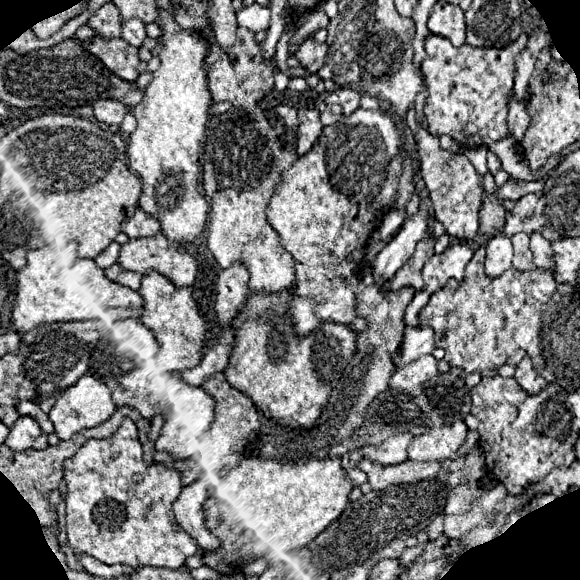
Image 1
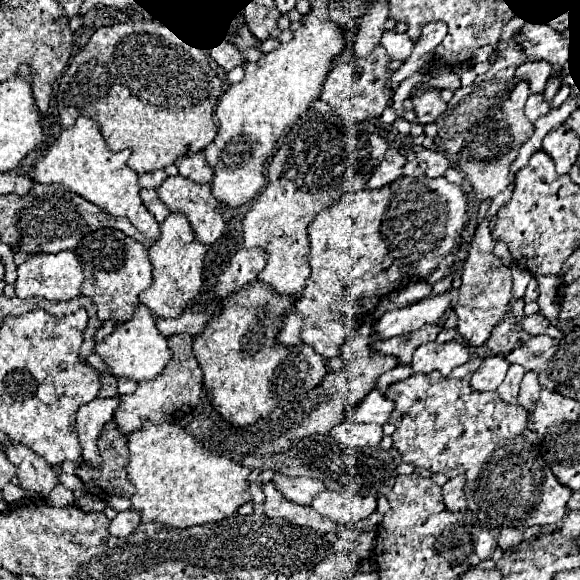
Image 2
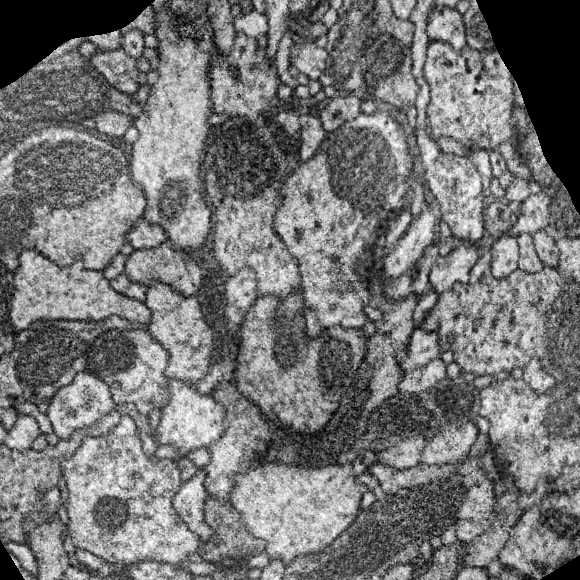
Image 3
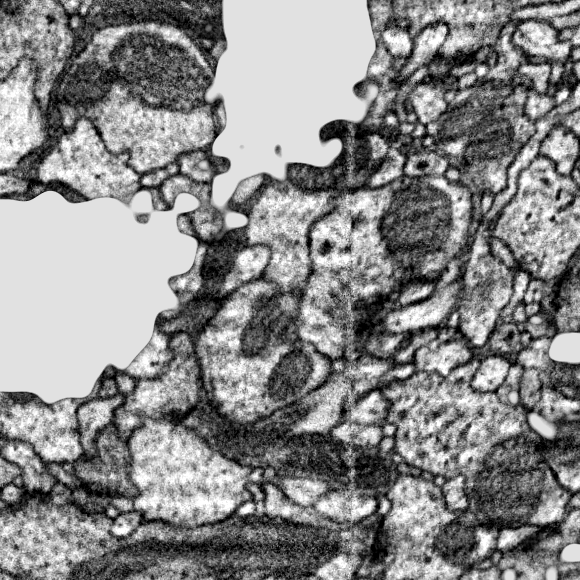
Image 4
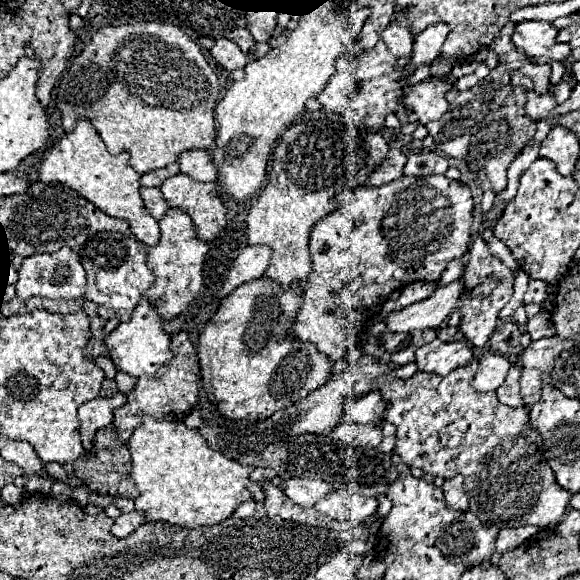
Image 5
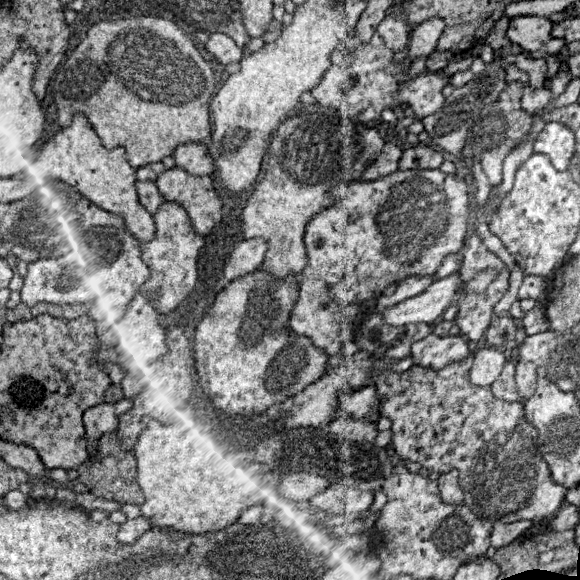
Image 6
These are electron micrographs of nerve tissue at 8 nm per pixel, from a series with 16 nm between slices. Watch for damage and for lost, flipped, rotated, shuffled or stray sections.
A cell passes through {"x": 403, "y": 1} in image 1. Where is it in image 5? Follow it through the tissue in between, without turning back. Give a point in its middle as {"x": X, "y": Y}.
{"x": 537, "y": 107}

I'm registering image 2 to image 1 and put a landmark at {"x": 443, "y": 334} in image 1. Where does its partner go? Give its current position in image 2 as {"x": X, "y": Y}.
{"x": 402, "y": 414}

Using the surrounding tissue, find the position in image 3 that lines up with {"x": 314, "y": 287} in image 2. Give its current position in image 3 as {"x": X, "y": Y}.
{"x": 309, "y": 275}

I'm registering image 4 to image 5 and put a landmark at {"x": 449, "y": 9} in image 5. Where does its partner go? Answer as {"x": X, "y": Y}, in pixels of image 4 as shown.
{"x": 449, "y": 9}

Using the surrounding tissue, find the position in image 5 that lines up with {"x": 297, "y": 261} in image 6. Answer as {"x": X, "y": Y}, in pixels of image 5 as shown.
{"x": 302, "y": 267}

